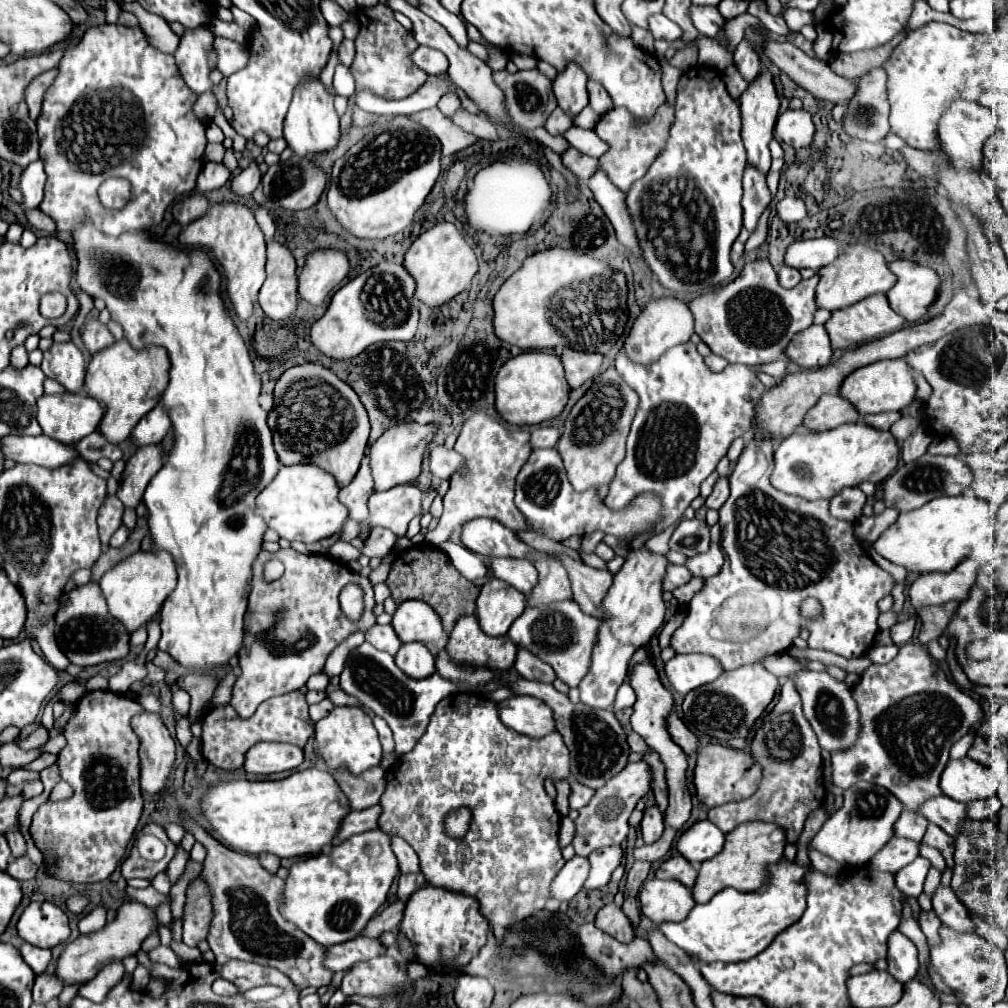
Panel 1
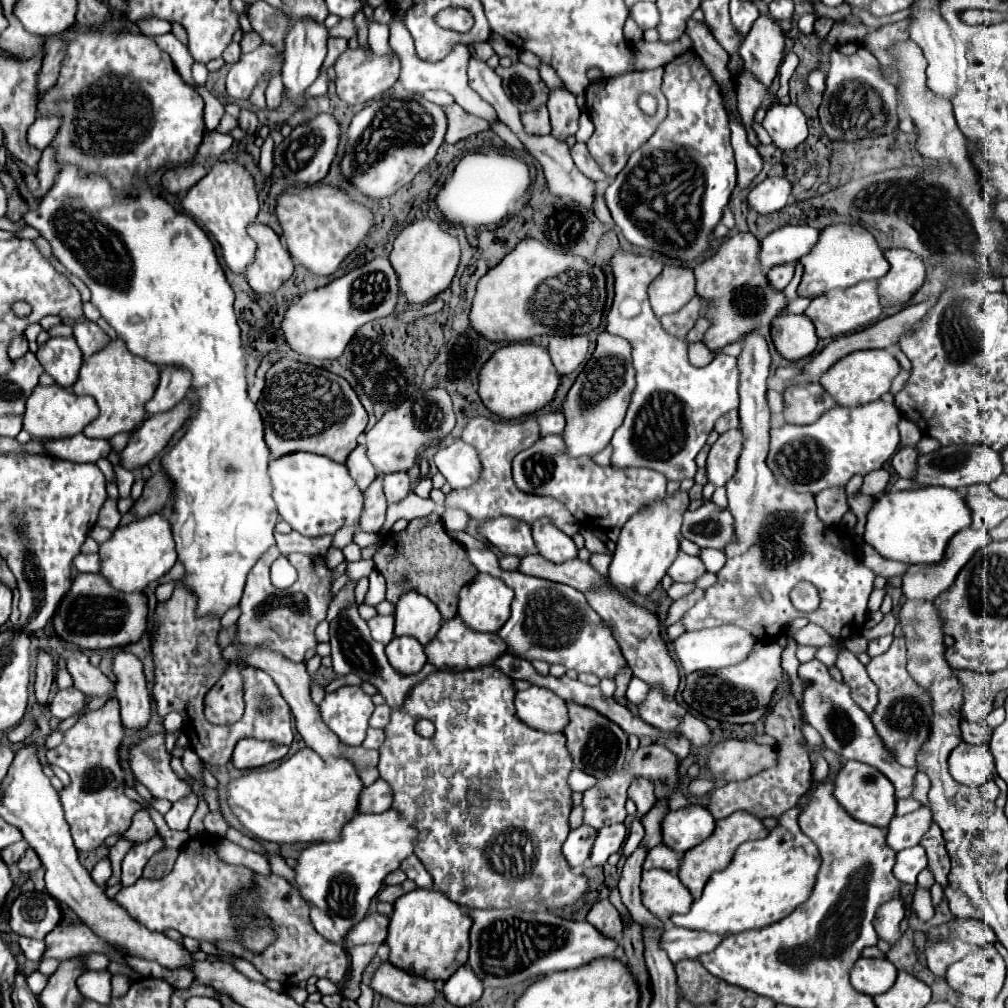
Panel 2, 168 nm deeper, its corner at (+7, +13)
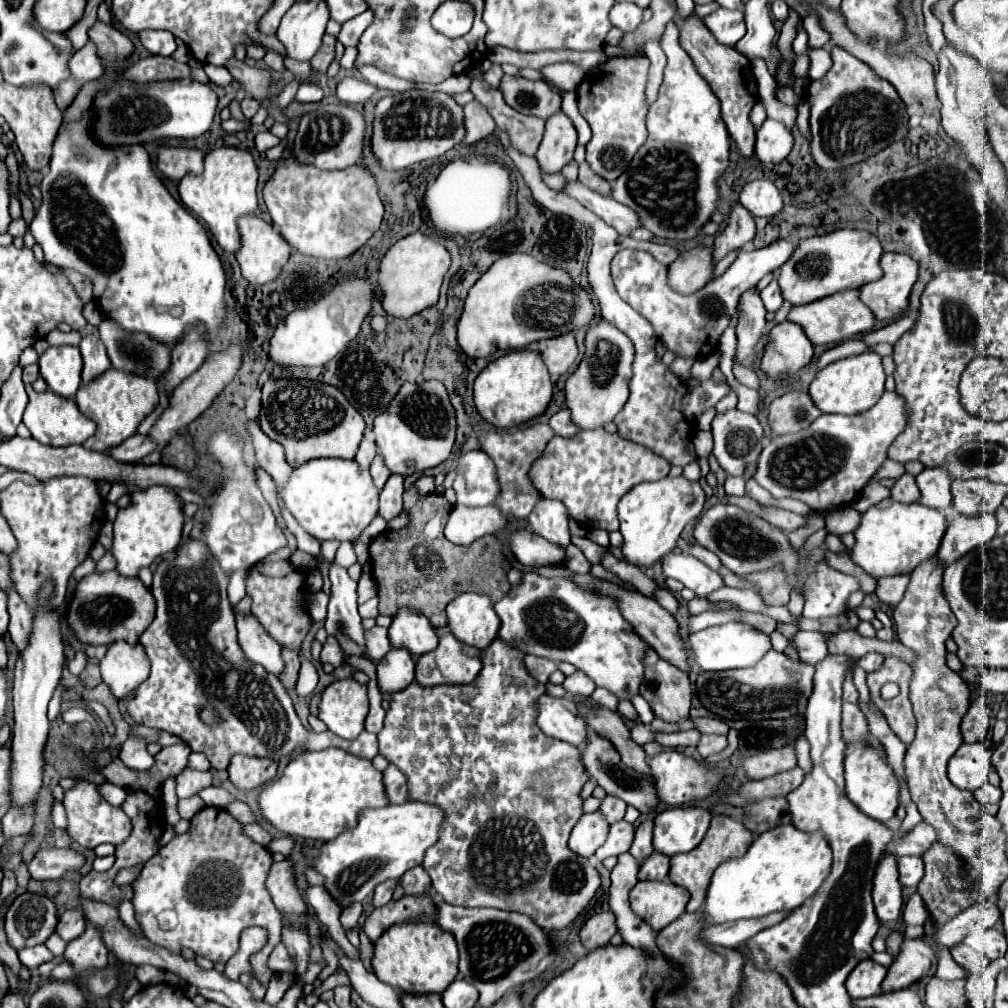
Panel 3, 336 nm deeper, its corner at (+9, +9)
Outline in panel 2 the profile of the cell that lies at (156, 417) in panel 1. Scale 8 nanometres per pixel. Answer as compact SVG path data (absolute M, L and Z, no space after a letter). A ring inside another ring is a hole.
M161 368L161 382L157 386L155 396L147 402L149 414L159 414L171 410L191 386L191 372L183 372L183 368Z

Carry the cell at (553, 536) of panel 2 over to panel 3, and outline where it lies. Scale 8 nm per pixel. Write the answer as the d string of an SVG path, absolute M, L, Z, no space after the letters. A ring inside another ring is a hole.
M543 498L537 510L529 514L529 528L559 548L567 548L571 544L569 528L567 528L567 508L557 500Z

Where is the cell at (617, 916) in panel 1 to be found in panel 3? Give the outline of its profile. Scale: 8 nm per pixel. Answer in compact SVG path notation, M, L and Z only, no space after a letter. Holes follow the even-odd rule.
M599 912L599 914L593 914L583 924L579 936L581 936L581 944L587 950L597 950L601 946L607 946L615 932L617 932L617 926L615 926L613 912Z

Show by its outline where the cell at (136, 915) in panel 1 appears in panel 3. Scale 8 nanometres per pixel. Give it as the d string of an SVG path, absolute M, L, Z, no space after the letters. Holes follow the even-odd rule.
M207 806L191 818L191 826L185 834L173 838L145 864L139 878L131 884L135 918L149 940L171 952L179 952L187 946L197 956L223 964L237 952L241 930L249 926L267 928L269 942L249 958L255 972L253 976L267 986L271 976L265 972L265 960L281 942L283 930L281 912L275 910L265 888L269 864L273 864L269 850L243 836L241 824L227 810Z

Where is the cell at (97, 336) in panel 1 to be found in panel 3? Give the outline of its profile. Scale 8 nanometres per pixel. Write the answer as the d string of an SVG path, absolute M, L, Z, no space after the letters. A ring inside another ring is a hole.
M85 334L79 344L79 350L83 356L83 382L91 382L97 374L105 372L111 366L99 334Z

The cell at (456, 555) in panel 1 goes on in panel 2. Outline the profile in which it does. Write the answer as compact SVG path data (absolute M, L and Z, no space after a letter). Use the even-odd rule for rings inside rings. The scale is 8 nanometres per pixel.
M467 550L469 560L479 568L479 572L487 572L491 576L499 576L513 592L511 618L499 630L499 636L509 644L509 634L517 624L523 624L525 636L531 638L529 654L523 654L527 660L543 660L547 664L563 664L565 668L573 668L577 672L589 672L599 678L615 678L619 670L625 668L625 658L619 652L619 644L613 640L613 632L603 624L601 616L593 612L587 604L585 596L565 584L557 584L551 580L527 576L523 572L507 572L499 566L499 560L489 550Z

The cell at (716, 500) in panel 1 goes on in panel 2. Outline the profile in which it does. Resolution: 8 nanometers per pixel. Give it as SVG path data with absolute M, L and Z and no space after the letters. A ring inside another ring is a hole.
M739 428L719 434L707 458L707 476L715 486L725 486L735 474L739 452L743 448L743 432Z

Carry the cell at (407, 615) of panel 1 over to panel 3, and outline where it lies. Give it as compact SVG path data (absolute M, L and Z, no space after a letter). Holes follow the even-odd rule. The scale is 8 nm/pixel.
M401 608L389 626L389 640L393 648L409 648L413 656L421 656L437 646L437 632L421 612Z

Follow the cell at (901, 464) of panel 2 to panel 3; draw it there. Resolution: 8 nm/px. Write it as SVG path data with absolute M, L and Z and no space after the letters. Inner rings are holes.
M905 472L901 478L897 478L895 486L891 488L891 496L895 496L897 502L917 502L919 500L919 488L915 484L915 476Z

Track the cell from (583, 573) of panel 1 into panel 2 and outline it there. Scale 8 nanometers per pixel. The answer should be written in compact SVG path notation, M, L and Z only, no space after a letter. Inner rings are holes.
M599 588L593 592L587 592L587 602L589 606L607 622L607 626L613 630L615 640L621 646L621 652L629 664L629 668L633 670L633 676L641 678L643 682L647 682L651 688L659 686L661 692L665 696L675 696L677 688L679 688L679 670L677 664L673 662L669 648L665 644L665 640L661 638L661 628L659 628L659 620L657 616L653 616L651 612L647 612L641 606L631 604L625 596L621 596L619 592L615 592L613 588Z

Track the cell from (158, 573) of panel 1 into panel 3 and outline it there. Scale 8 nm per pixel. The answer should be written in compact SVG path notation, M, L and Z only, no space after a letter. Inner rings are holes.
M151 486L141 492L131 494L131 504L121 508L115 522L115 538L111 546L111 554L117 560L115 572L125 578L137 578L139 570L151 566L155 558L173 552L181 544L181 530L183 530L183 512L177 502L177 496L163 488Z

